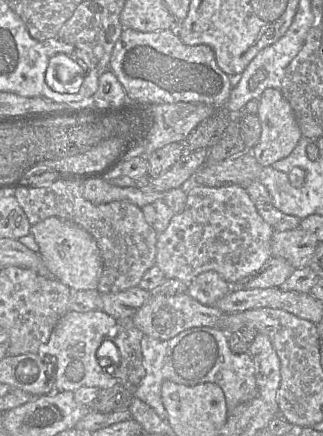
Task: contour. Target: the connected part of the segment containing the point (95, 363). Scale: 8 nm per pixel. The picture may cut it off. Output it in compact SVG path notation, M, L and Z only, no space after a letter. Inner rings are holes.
M103 310L88 312L68 311L58 321L53 329L49 341L41 345L38 355L44 359L46 356L56 358L56 391L76 391L80 387L96 387L107 389L113 387L120 380L112 373L116 372L111 362L111 354L103 359L97 358L99 348L108 344L109 338L116 328L116 319Z

